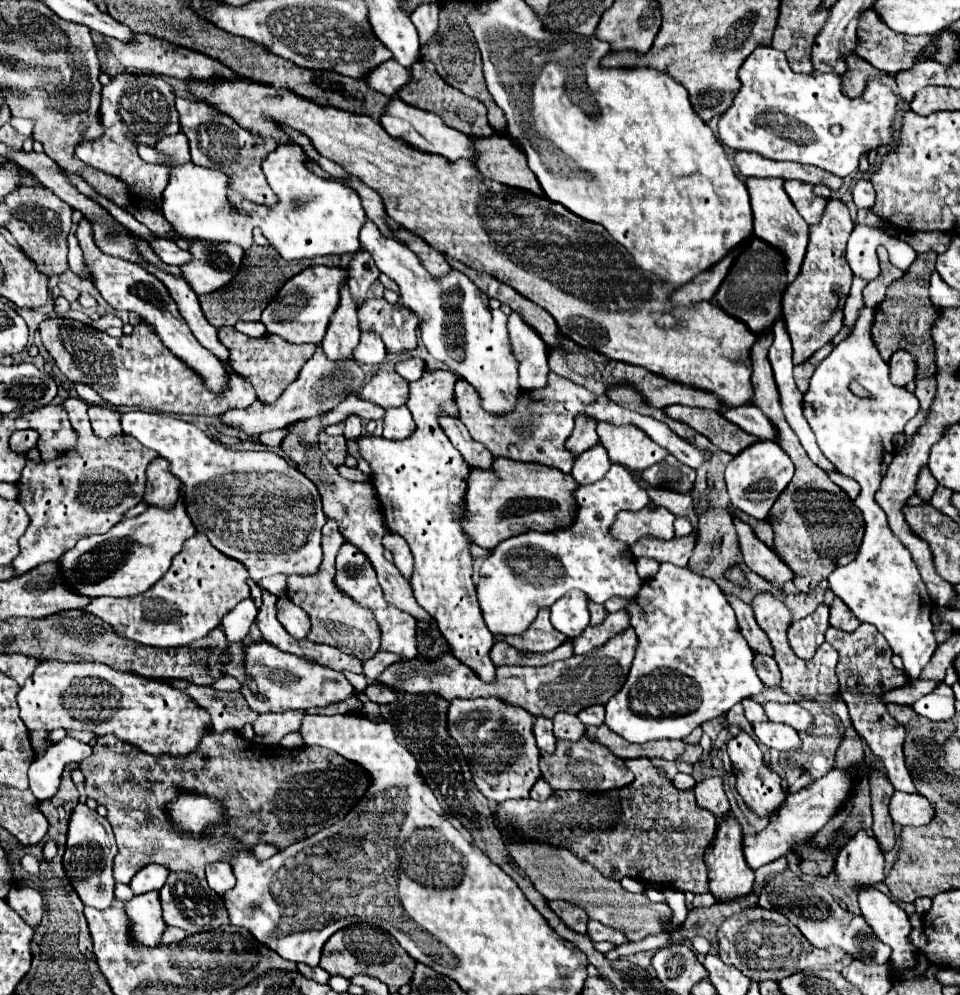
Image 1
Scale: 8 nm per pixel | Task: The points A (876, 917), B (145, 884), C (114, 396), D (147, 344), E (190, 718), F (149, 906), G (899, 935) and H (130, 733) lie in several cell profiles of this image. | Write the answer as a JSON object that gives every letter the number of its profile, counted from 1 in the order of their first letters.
{"A":1,"B":2,"C":3,"D":3,"E":4,"F":5,"G":1,"H":4}

